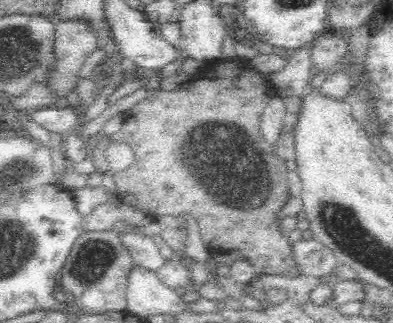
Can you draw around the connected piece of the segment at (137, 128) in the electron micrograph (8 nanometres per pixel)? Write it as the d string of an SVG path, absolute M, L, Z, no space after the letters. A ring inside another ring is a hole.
M224 60L222 63L216 63L216 65L208 65L206 69L202 69L202 77L204 79L194 79L194 82L187 82L182 86L182 89L176 89L176 91L157 91L152 90L144 99L138 104L128 109L124 115L122 127L106 136L105 140L98 141L93 151L93 165L96 172L102 175L112 175L112 182L116 186L117 197L121 201L121 204L130 210L138 210L150 219L159 218L162 216L170 217L182 217L183 215L192 215L198 222L200 236L208 251L212 256L232 255L232 251L240 251L243 259L254 268L255 277L259 275L282 275L288 277L308 276L307 273L303 273L305 269L299 267L298 262L294 257L293 243L290 243L288 238L288 232L280 227L280 217L278 217L278 211L284 207L284 203L290 199L290 193L288 193L288 179L284 179L284 175L288 175L288 167L284 167L284 159L280 159L280 155L276 155L276 143L264 143L264 139L260 139L260 111L264 111L268 107L272 90L268 82L264 82L261 79L254 78L249 73L244 74L241 67L238 66L234 60ZM107 142L120 142L128 143L134 150L134 161L132 165L120 171L120 173L111 173L106 165L103 150Z

